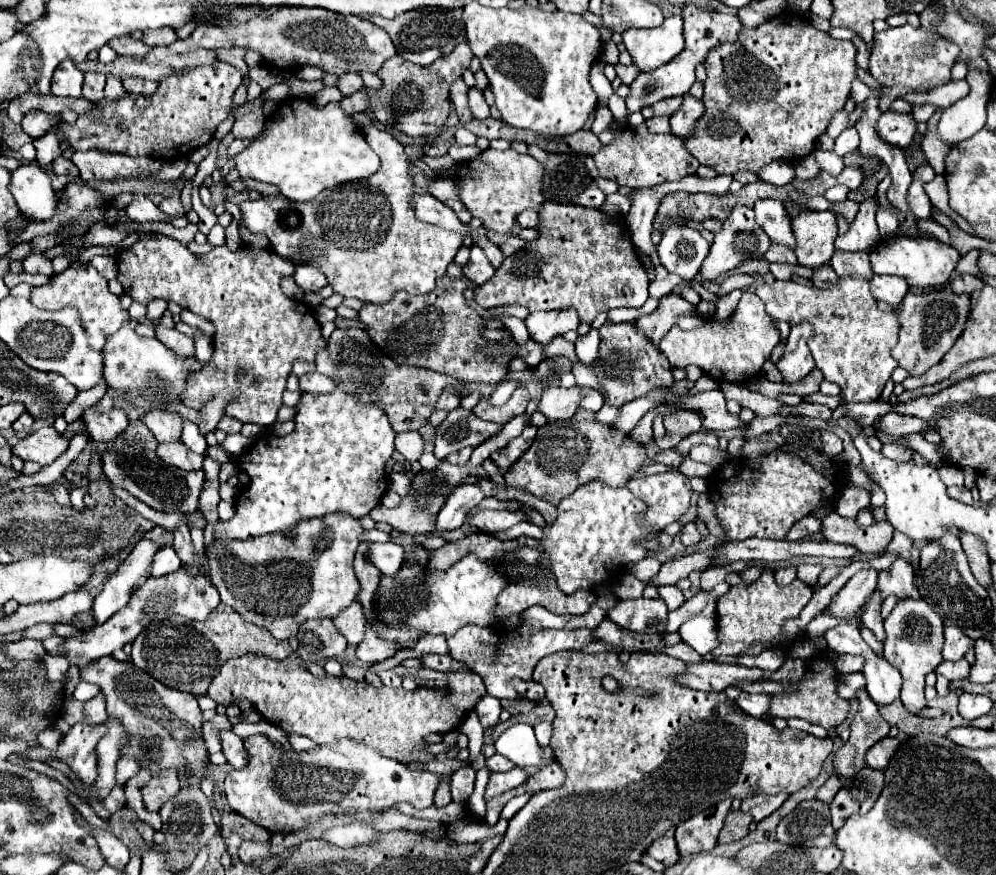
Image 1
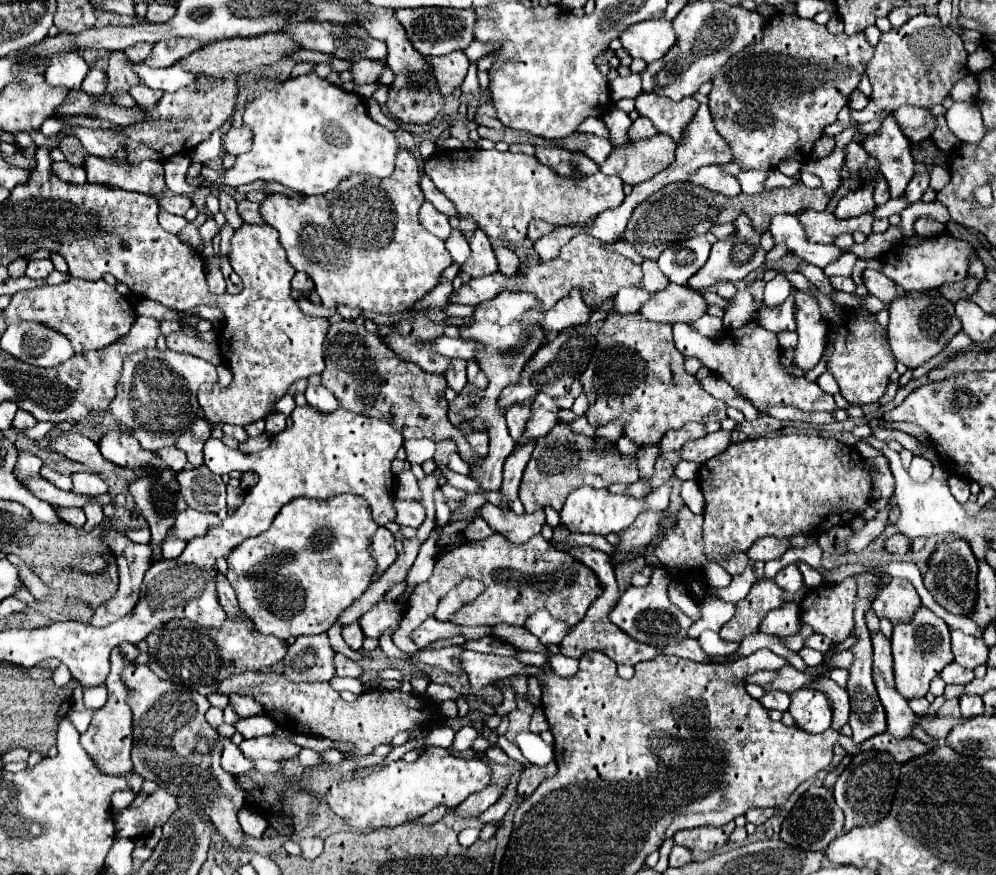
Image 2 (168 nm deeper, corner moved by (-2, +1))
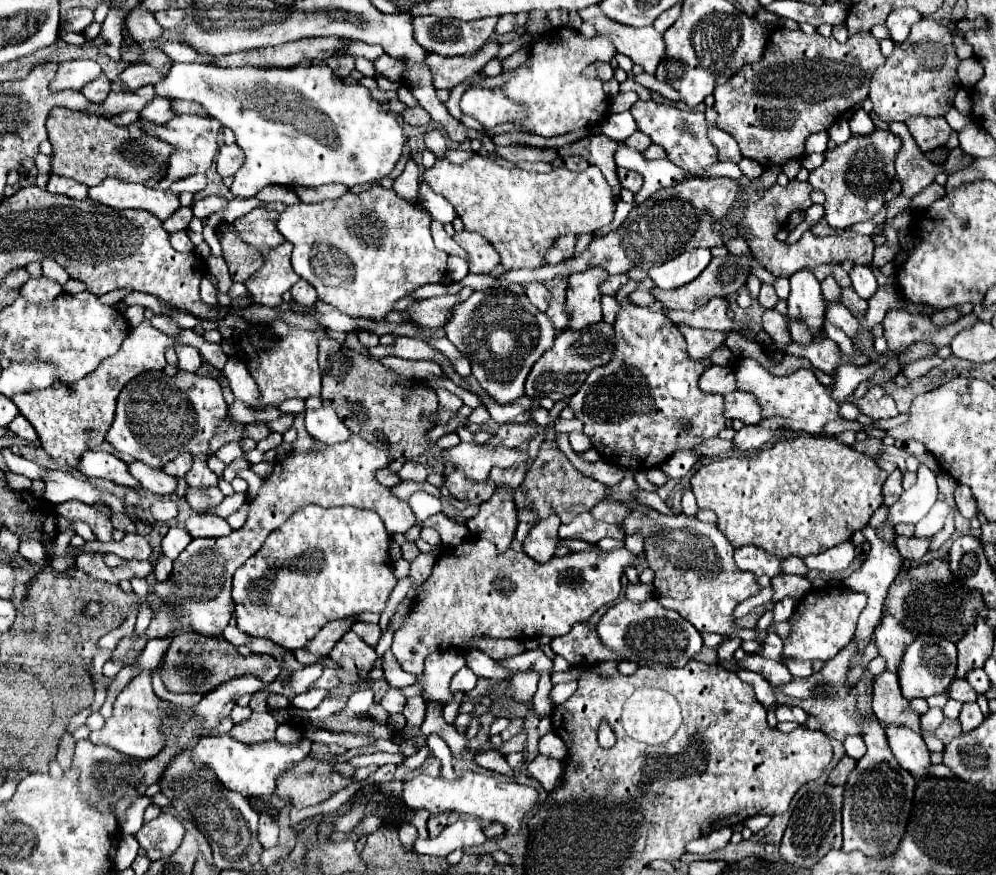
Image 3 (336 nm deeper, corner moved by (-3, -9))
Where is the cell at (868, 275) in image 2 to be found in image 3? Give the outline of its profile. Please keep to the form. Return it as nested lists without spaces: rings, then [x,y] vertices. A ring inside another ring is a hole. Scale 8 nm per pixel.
[[[854,266],[850,272],[850,280],[852,280],[852,288],[864,300],[868,300],[878,290],[878,284],[876,284],[876,278],[874,278],[870,266]]]

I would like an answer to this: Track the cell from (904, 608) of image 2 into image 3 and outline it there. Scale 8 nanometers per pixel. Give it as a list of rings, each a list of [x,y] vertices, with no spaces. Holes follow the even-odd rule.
[[[884,616],[880,626],[874,632],[874,640],[876,640],[876,648],[878,648],[878,656],[882,656],[886,660],[886,670],[888,672],[898,672],[900,660],[904,656],[904,650],[908,644],[914,642],[914,634],[908,632],[896,618]]]

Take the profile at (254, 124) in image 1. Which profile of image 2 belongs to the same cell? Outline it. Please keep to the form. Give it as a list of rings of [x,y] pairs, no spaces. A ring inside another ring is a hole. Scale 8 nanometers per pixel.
[[[243,124],[239,128],[231,128],[225,136],[223,136],[223,146],[225,146],[225,152],[227,154],[243,154],[251,148],[253,144],[253,132]]]

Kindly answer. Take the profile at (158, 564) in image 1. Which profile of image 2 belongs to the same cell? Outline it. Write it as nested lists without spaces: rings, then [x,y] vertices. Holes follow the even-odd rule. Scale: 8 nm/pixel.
[[[165,540],[163,542],[163,556],[165,558],[177,558],[185,550],[187,542],[183,540]]]

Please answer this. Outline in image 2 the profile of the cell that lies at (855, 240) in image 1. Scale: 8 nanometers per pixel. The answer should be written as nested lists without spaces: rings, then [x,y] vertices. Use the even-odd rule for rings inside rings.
[[[877,180],[877,186],[875,186],[875,192],[873,192],[873,198],[875,198],[875,204],[877,206],[883,206],[887,200],[889,200],[889,188],[885,184],[885,180]]]

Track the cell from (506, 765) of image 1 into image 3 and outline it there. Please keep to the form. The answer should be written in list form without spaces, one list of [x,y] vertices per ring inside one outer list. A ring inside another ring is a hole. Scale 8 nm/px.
[[[484,750],[480,754],[474,756],[474,762],[479,766],[512,777],[514,772],[513,769],[506,762],[504,754],[500,754],[498,750]]]

